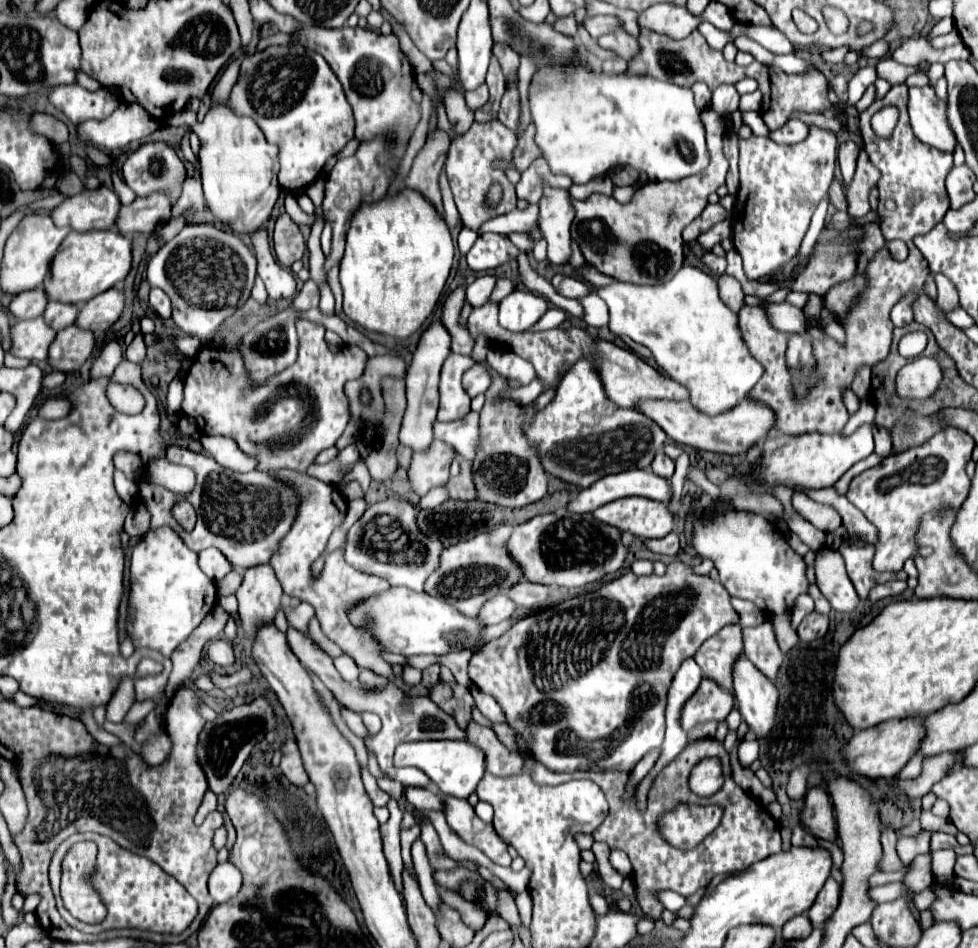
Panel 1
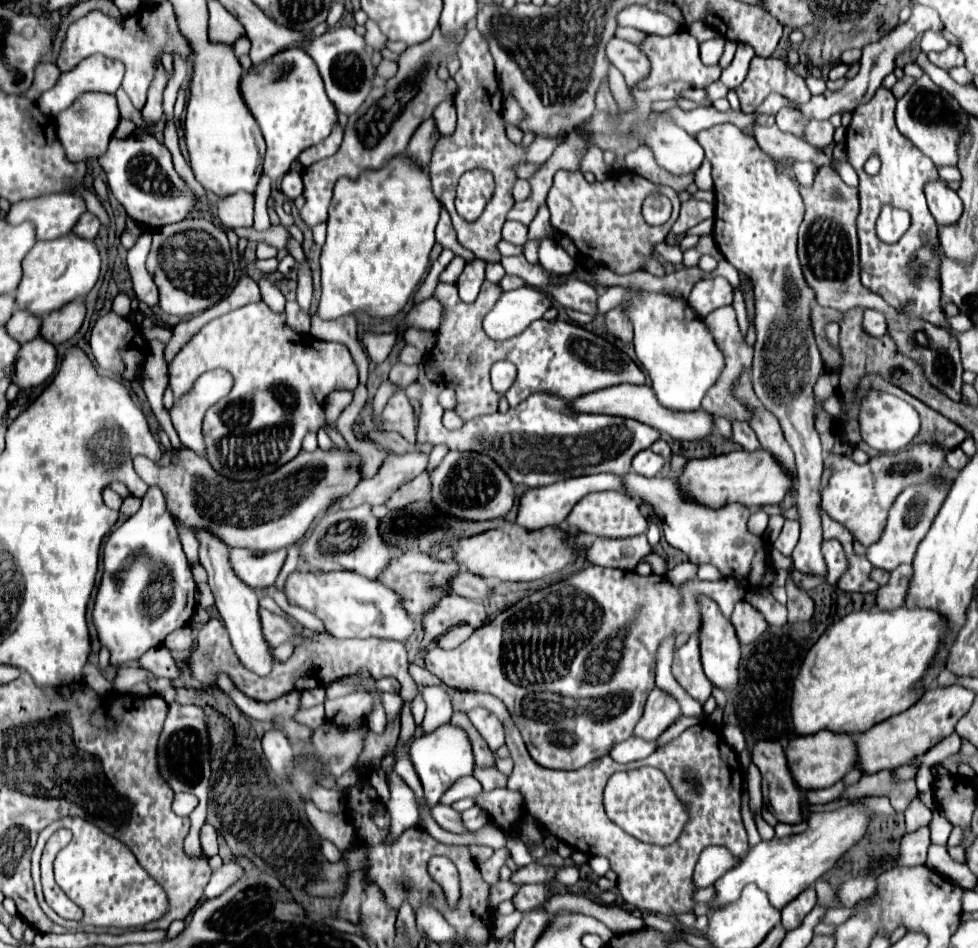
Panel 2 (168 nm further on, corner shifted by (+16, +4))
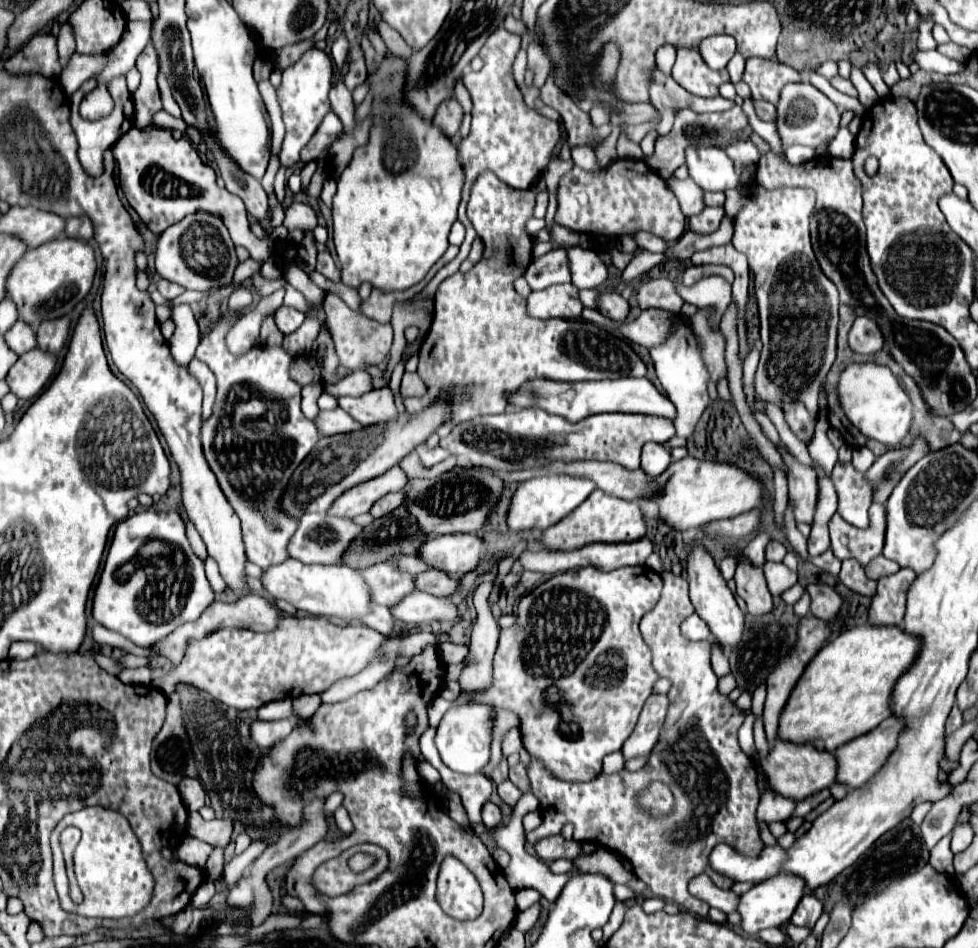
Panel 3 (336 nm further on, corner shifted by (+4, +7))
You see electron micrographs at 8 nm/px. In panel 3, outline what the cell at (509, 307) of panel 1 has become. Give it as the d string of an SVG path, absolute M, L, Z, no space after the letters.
M572 283L550 285L542 291L532 291L526 297L526 313L532 319L578 319L582 303L578 301L578 289Z

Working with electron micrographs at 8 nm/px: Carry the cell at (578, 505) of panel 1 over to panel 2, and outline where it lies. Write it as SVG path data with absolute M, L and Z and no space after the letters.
M594 474L594 476L580 476L580 478L566 478L560 480L558 484L548 484L548 486L538 486L538 488L528 488L520 496L520 506L518 506L518 516L516 524L526 528L526 530L540 530L546 526L558 526L566 520L574 504L584 498L590 492L602 492L602 490L622 490L622 480L616 474Z

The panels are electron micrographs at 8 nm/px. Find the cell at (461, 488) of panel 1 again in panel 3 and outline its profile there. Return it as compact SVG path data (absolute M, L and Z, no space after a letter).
M398 491L398 493L388 493L384 495L380 501L374 503L374 507L370 509L370 513L374 517L384 517L388 515L390 511L394 511L396 507L400 507L404 503L404 497L406 497L406 491Z

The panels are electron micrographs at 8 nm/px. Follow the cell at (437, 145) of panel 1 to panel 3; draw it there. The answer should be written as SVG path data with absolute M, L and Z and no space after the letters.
M448 99L448 101L444 101L444 103L438 107L432 123L434 123L436 127L440 127L444 135L448 135L450 139L454 139L456 133L458 133L458 129L460 129L462 113L464 113L464 111L462 111L460 103L458 103L456 99Z

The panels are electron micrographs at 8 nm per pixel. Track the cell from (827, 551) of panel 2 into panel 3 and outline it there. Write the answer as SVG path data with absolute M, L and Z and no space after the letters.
M874 503L870 507L868 529L856 529L854 525L848 525L840 515L830 519L832 551L840 561L854 557L866 565L881 554L886 530L886 513L882 506L885 505Z

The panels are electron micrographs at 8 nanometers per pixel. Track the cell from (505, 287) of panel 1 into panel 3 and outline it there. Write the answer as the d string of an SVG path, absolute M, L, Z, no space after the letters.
M558 247L538 259L532 259L524 277L530 285L530 289L546 289L556 283L568 283L570 271L568 271L566 251L562 247Z

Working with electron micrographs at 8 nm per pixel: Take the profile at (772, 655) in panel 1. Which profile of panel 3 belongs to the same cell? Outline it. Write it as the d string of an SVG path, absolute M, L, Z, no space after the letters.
M736 553L736 557L738 557L738 569L734 575L736 591L746 601L748 615L762 617L762 615L770 613L774 609L774 603L772 603L772 595L766 587L766 579L762 575L762 569L750 565L738 553Z

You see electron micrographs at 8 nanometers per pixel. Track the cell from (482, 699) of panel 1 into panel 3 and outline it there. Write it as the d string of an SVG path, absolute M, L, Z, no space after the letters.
M518 727L510 729L510 731L504 735L504 739L502 739L502 753L504 753L504 757L522 751L522 747L524 747L524 745L522 745L522 737L520 737L520 729L518 729Z

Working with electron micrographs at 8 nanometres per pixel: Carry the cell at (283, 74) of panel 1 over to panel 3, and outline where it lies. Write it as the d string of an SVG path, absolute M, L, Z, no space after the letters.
M316 47L308 49L294 65L284 69L282 83L278 87L278 103L282 107L282 119L286 125L286 137L280 151L282 167L292 167L300 161L300 149L312 139L322 119L332 111L328 101L330 77L332 77L332 61L324 51Z

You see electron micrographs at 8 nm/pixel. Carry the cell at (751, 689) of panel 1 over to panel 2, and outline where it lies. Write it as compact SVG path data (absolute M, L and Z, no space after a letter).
M700 596L700 630L698 630L698 638L700 638L700 652L702 652L702 666L704 672L708 676L708 680L722 688L722 690L732 690L738 686L738 662L740 662L740 642L738 636L734 632L734 626L728 618L722 616L720 608L716 602L712 602L712 598L708 596Z

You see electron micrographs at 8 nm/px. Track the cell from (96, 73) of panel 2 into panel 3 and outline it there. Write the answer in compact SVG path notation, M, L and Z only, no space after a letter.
M130 21L120 43L110 51L104 71L96 75L96 81L100 85L106 85L108 81L112 81L112 77L124 77L136 65L142 49L150 43L150 33L150 21Z

